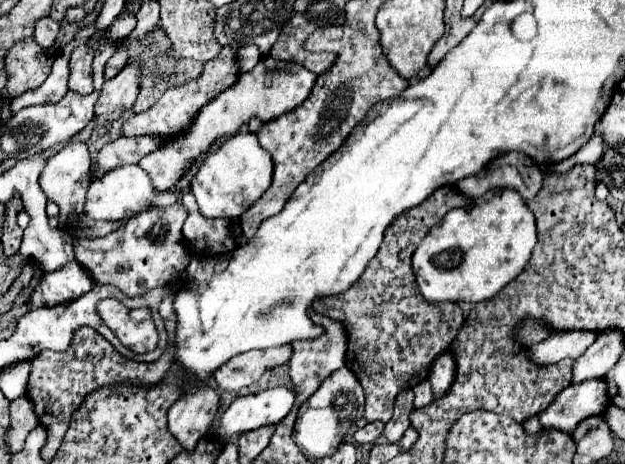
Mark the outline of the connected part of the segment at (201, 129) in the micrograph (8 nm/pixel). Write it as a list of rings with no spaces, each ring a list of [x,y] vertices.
[[[264,57],[252,71],[242,73],[238,81],[234,83],[234,87],[226,89],[222,95],[206,103],[206,107],[202,107],[202,111],[194,117],[190,131],[168,141],[162,149],[156,149],[154,153],[146,155],[138,165],[150,175],[150,181],[154,183],[154,187],[172,189],[176,181],[186,175],[190,165],[198,157],[208,153],[214,141],[222,139],[224,135],[234,135],[250,117],[258,117],[262,123],[266,123],[292,111],[310,95],[314,81],[316,81],[316,75],[300,65]]]

